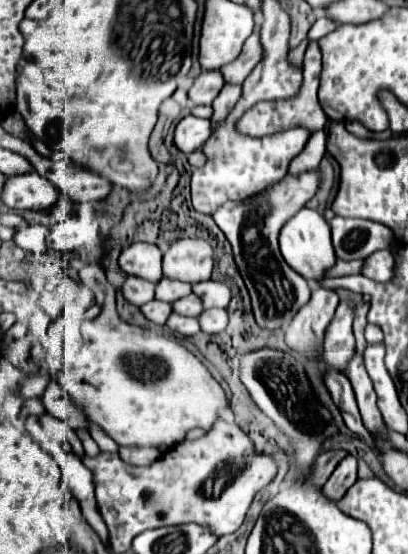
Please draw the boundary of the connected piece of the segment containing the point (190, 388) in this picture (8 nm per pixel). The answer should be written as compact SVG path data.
M92 262L82 268L80 280L94 292L96 304L102 308L102 312L94 320L80 326L82 348L78 360L82 366L84 382L82 406L88 420L98 424L120 446L176 446L194 428L202 428L208 432L210 426L218 420L220 410L226 410L230 406L226 392L212 378L208 368L176 340L124 322L116 312L116 288L106 280L100 262Z

